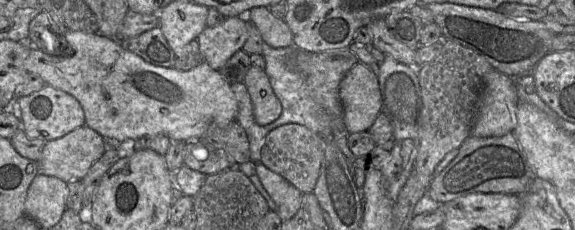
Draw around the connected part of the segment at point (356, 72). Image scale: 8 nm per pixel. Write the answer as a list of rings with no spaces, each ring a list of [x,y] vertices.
[[[361,62],[356,63],[339,85],[346,131],[368,131],[381,111],[379,78]]]

